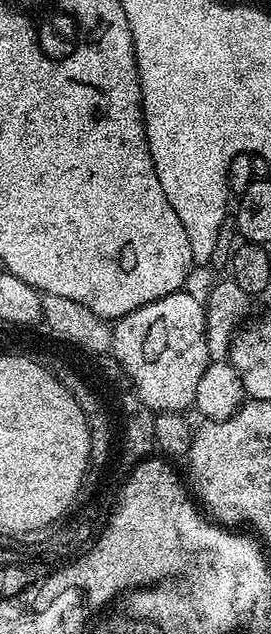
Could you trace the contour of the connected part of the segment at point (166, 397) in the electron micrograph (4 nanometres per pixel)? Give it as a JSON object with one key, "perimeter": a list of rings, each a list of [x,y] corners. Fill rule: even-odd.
{"perimeter":[[[190,290],[174,291],[149,305],[141,305],[141,309],[133,309],[133,313],[116,319],[113,323],[112,345],[115,362],[125,368],[128,377],[134,383],[139,383],[139,392],[143,399],[147,399],[150,407],[157,407],[160,411],[188,410],[197,397],[197,387],[202,374],[213,362],[207,344],[207,313],[201,299],[190,295]]]}

